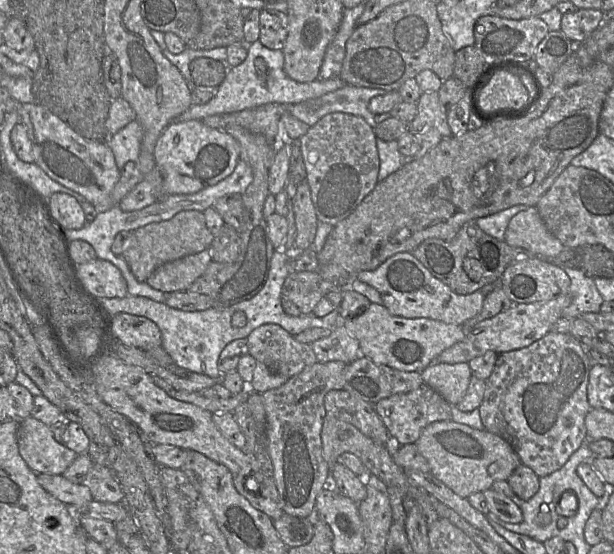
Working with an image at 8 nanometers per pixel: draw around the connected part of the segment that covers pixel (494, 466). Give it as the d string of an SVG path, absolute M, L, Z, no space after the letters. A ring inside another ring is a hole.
M453 420L427 425L416 441L419 453L427 460L431 474L462 498L491 488L497 480L507 480L521 464L511 445L486 429L477 430Z

